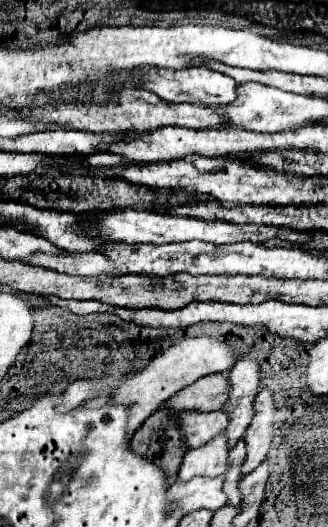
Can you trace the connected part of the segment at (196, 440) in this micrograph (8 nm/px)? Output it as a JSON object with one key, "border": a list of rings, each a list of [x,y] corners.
{"border":[[[211,411],[211,413],[179,413],[181,421],[179,427],[183,431],[185,437],[185,445],[189,445],[189,449],[197,449],[205,443],[209,443],[215,435],[223,433],[229,419],[223,411]]]}

